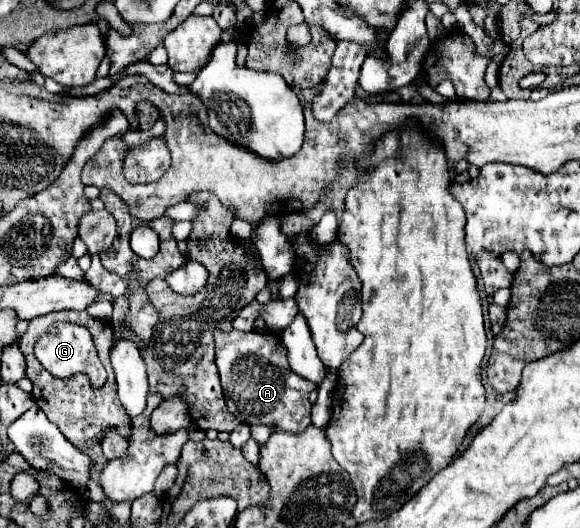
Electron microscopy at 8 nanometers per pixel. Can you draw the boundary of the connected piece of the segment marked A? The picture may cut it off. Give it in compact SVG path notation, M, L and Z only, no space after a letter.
M215 331L215 363L219 367L221 385L225 393L225 401L229 411L243 423L263 423L275 429L285 429L291 433L299 433L311 425L311 403L309 391L317 389L315 383L293 375L289 367L285 367L285 347L281 345L279 337L271 337L269 333L225 333Z

